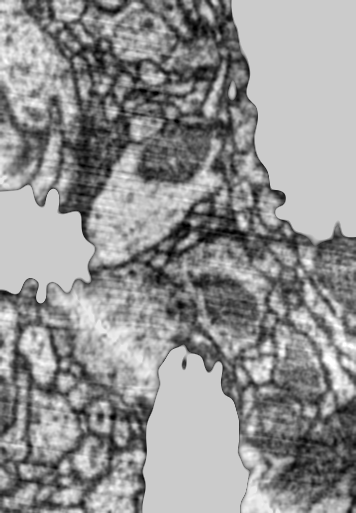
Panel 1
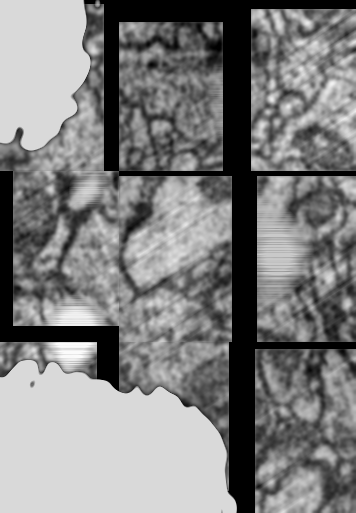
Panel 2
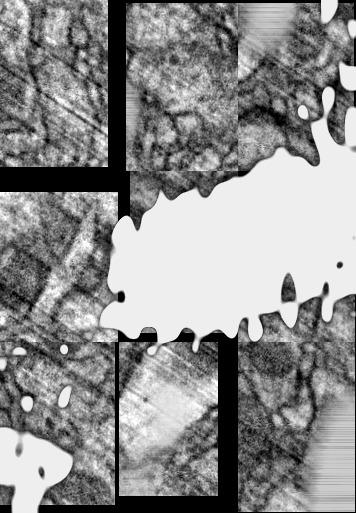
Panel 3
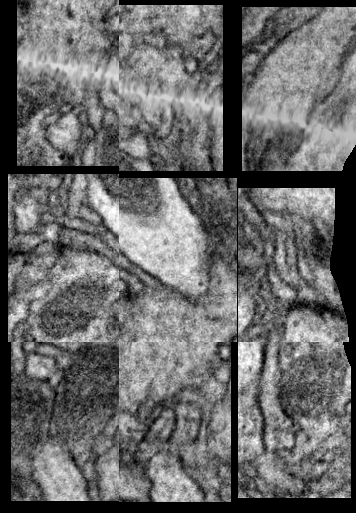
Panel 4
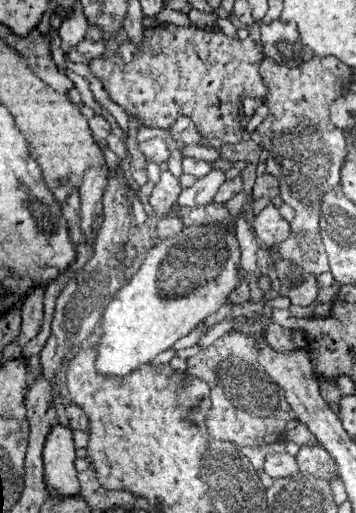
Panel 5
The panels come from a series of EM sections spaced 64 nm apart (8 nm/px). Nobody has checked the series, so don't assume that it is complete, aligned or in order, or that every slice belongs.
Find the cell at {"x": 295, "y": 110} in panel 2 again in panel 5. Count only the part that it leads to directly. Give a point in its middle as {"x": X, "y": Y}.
{"x": 268, "y": 187}

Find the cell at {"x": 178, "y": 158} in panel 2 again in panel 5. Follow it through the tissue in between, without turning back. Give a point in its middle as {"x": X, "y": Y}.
{"x": 168, "y": 226}

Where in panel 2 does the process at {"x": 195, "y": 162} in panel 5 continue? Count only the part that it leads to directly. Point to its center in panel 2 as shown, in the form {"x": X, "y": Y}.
{"x": 160, "y": 127}

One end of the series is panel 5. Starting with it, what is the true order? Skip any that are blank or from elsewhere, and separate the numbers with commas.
5, 4, 1, 3, 2

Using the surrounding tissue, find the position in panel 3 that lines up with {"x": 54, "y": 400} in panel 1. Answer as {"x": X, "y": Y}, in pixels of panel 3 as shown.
{"x": 72, "y": 92}

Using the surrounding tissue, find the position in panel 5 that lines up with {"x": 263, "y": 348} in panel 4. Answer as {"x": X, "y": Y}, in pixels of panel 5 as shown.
{"x": 44, "y": 437}

